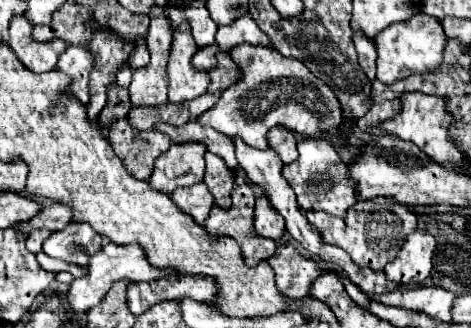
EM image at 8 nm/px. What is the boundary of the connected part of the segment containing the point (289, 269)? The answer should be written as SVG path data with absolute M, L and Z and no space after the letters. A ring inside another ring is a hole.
M290 242L278 246L268 264L276 272L278 292L292 300L310 296L310 284L322 274L318 262L300 256Z

